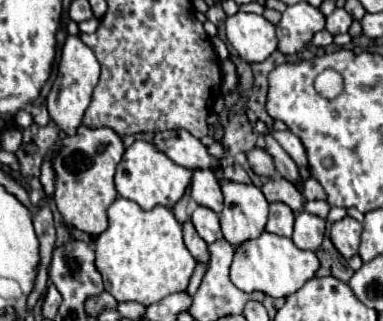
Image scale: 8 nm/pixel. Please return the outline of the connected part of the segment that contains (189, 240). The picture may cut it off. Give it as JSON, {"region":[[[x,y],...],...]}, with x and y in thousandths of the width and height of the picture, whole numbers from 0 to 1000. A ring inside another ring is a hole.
{"region":[[[488,688],[478,701],[478,726],[483,726],[483,763],[493,776],[493,788],[509,801],[514,819],[546,819],[546,776],[540,776],[540,757],[514,732],[509,707],[499,688]]]}

